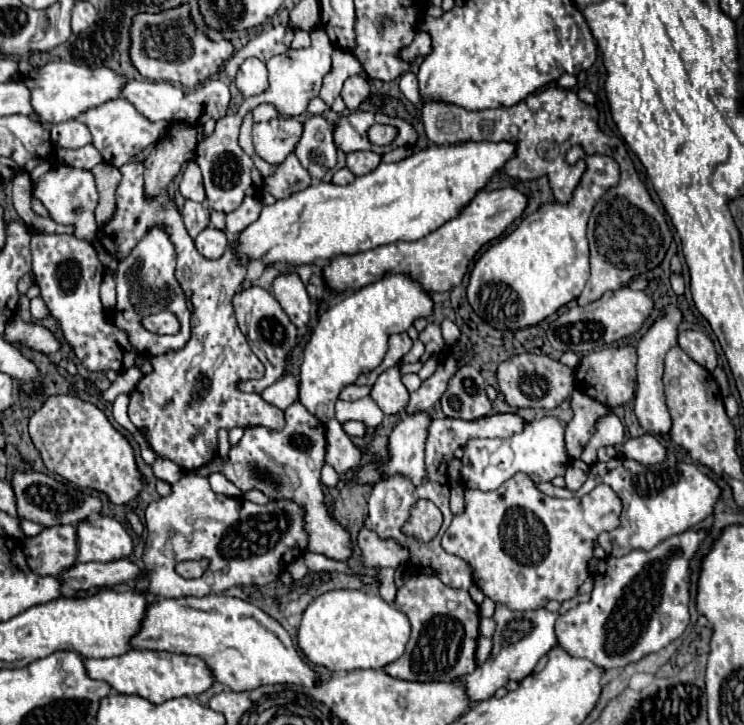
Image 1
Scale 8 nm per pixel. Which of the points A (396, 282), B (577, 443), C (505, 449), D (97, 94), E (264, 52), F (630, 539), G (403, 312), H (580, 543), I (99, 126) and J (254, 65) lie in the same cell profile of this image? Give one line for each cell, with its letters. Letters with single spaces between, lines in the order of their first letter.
A G
B
C
D
E
F
H
I
J

